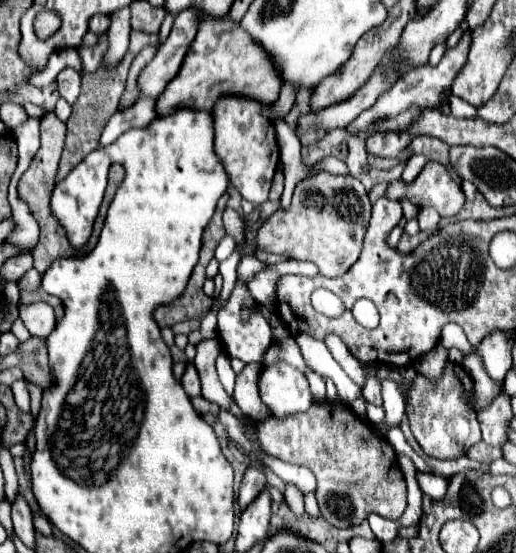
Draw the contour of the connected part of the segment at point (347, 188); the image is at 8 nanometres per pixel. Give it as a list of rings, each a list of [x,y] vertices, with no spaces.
[[[321,172],[295,186],[289,208],[279,208],[257,230],[255,242],[245,238],[245,220],[233,208],[225,208],[223,222],[229,236],[233,236],[241,254],[247,250],[267,250],[285,254],[287,258],[299,258],[315,262],[323,276],[333,278],[347,272],[347,268],[359,258],[363,248],[363,236],[367,222],[371,220],[371,202],[365,186],[353,176],[335,176]]]

